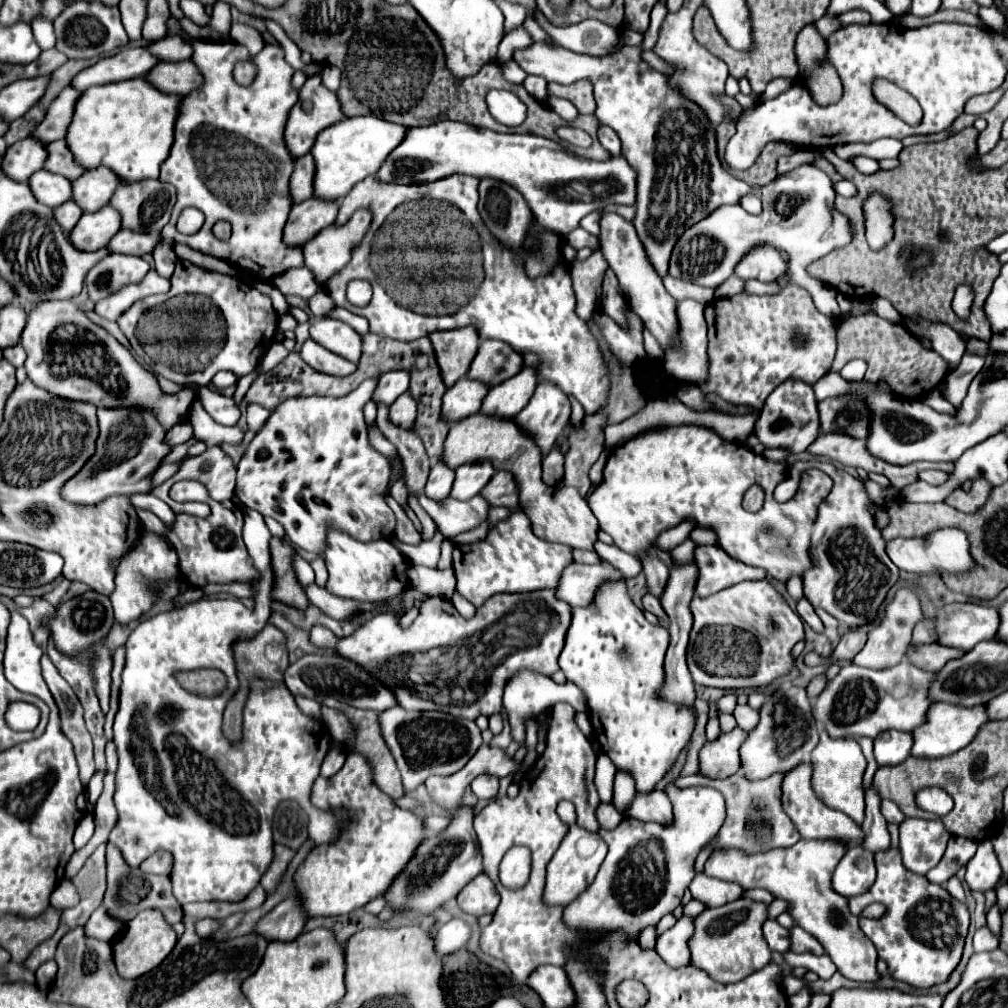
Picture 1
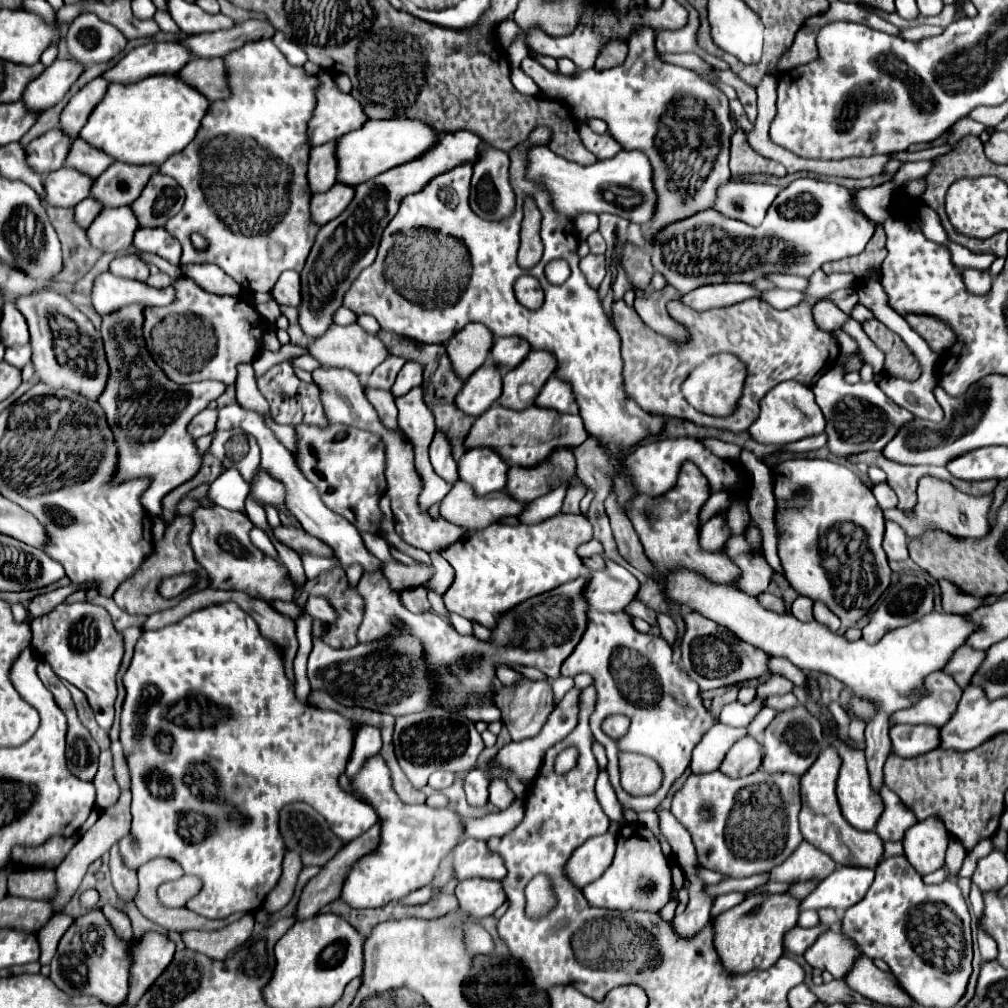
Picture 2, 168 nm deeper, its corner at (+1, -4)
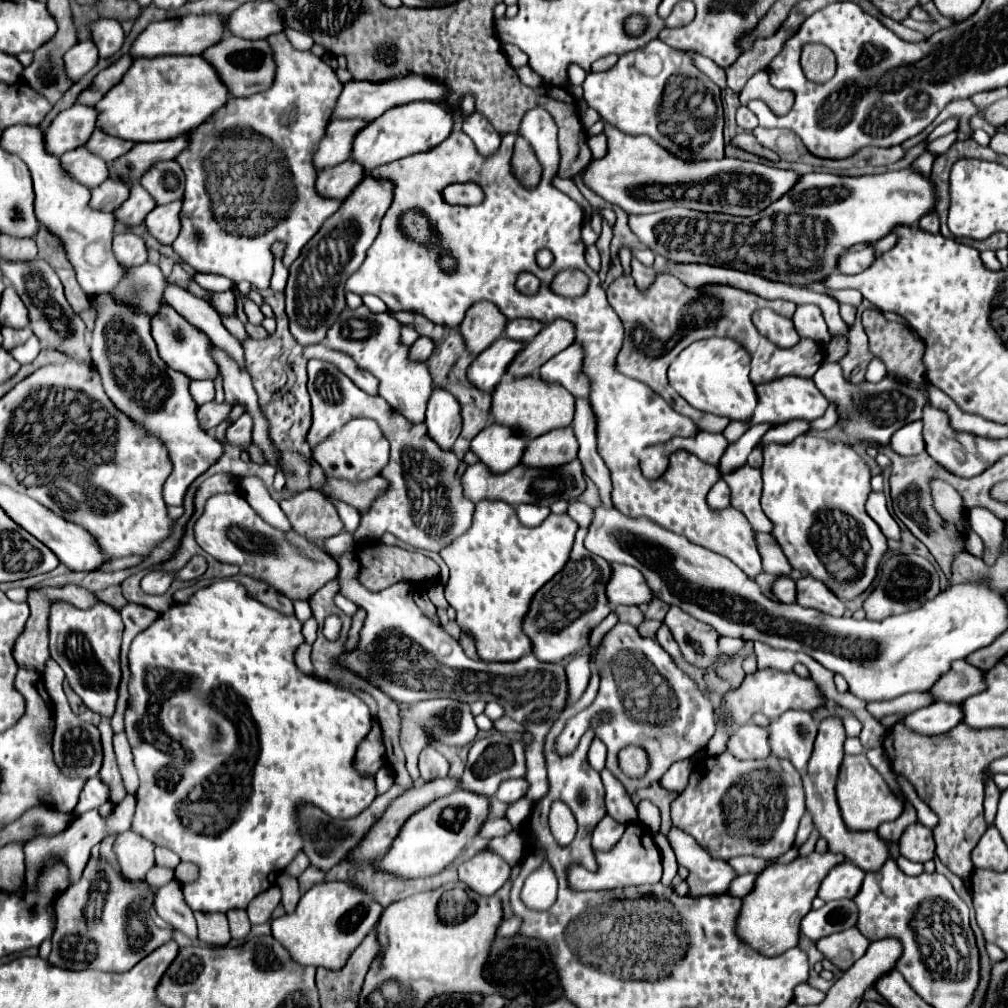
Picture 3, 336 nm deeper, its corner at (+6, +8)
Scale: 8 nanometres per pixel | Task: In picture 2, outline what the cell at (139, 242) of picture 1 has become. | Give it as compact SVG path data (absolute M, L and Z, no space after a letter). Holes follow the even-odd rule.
M140 228L134 236L134 246L142 252L150 252L166 258L174 266L180 264L180 242L164 228Z

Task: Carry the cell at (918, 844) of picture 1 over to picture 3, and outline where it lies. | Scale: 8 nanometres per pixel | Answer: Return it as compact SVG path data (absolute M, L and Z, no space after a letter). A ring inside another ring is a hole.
M921 822L911 824L899 840L901 854L913 862L927 862L935 856L935 840L933 830L923 826Z

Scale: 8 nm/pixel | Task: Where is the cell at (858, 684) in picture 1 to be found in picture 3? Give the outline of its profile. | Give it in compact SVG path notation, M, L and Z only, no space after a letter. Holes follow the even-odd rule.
M955 660L951 664L951 670L947 674L941 674L929 694L937 702L959 704L963 702L963 698L969 698L979 690L983 690L983 670L977 670L965 660Z

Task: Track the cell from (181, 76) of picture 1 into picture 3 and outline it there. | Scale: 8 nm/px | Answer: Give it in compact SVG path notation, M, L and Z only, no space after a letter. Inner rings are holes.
M229 34L221 38L217 44L209 46L201 56L217 70L219 78L225 82L231 96L251 96L271 86L275 64L273 64L271 50L265 40L243 40L243 38L235 38Z

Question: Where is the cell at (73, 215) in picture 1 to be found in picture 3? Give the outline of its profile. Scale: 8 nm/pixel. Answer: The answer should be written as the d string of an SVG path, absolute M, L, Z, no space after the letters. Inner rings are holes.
M105 180L103 184L99 184L97 188L91 190L89 206L93 210L111 212L111 210L115 210L115 206L119 206L119 202L123 202L127 198L127 194L129 194L129 186L127 184Z

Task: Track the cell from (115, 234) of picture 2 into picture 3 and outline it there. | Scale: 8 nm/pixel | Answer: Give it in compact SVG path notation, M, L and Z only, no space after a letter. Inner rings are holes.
M135 184L131 186L129 198L113 210L113 216L123 226L139 226L143 224L143 218L149 214L153 206L155 202L151 202L151 196L147 194L147 190L143 190L141 184Z

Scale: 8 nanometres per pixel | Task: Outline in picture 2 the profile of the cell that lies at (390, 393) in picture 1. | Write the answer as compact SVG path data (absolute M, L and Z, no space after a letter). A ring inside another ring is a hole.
M406 362L390 392L394 396L404 396L410 388L422 384L422 372L424 372L424 366L420 362Z

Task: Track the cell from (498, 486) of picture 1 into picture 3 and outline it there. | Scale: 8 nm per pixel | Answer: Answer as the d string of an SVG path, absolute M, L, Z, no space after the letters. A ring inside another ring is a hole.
M571 426L551 430L531 442L521 456L521 464L529 468L557 468L577 460L577 442Z

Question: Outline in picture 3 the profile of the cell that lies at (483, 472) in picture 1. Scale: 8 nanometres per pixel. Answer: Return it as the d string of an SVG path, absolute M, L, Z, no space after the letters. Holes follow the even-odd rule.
M501 424L485 426L473 440L471 452L477 454L493 474L503 474L519 464L519 458L525 450L525 440Z

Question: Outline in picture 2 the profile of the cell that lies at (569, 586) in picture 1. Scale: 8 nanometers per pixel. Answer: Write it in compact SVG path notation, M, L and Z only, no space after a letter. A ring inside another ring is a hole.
M608 560L602 572L588 574L588 586L584 596L592 610L622 612L626 610L628 602L636 598L638 588L638 580L626 568Z

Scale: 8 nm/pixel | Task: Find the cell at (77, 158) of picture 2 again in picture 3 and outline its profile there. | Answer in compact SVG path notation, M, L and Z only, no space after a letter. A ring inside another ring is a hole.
M95 128L93 134L89 136L89 140L83 144L91 154L97 154L99 158L103 158L105 162L113 162L115 158L123 156L127 150L131 150L131 146L135 146L135 142L127 142L115 136L105 134L103 130Z

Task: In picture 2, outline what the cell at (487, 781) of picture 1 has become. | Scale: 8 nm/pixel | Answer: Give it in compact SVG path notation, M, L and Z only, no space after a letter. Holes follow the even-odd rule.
M492 782L490 784L490 802L500 810L506 810L514 802L514 792L506 786L506 782Z

